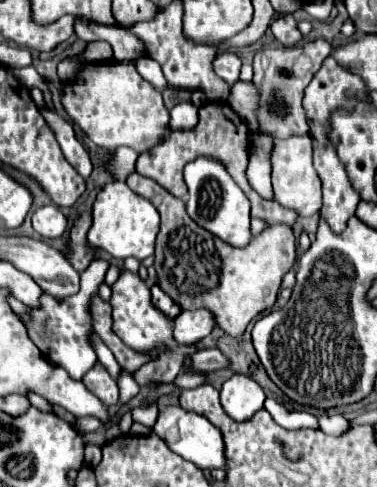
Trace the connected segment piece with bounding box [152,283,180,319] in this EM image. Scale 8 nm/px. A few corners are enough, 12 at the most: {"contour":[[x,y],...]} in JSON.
{"contour":[[152,285],[152,301],[170,319],[180,313],[180,305]]}

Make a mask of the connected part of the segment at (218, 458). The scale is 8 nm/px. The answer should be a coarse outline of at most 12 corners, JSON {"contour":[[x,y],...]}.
{"contour":[[182,407],[160,411],[154,433],[200,469],[224,469],[222,433]]}

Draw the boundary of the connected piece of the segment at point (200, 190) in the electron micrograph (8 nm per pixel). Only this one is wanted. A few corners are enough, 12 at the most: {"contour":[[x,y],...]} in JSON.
{"contour":[[224,165],[184,167],[188,215],[222,241],[250,243],[250,201]]}

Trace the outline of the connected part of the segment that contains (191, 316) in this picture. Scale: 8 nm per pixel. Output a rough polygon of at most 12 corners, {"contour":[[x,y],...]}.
{"contour":[[186,309],[174,319],[174,337],[190,345],[210,335],[208,309]]}

